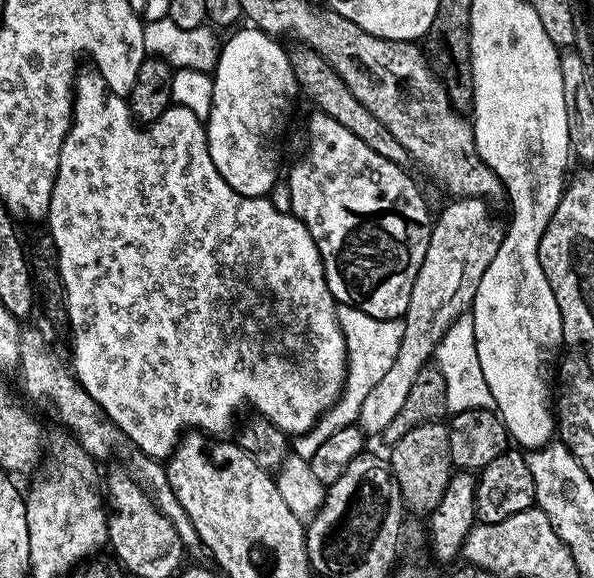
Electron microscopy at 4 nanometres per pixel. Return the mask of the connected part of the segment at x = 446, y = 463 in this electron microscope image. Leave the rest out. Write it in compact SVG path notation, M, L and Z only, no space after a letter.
M444 420L428 421L419 427L411 427L403 439L392 442L393 449L387 456L393 471L393 478L401 492L404 508L413 513L432 514L447 491L449 479L455 466L449 450L449 427Z

